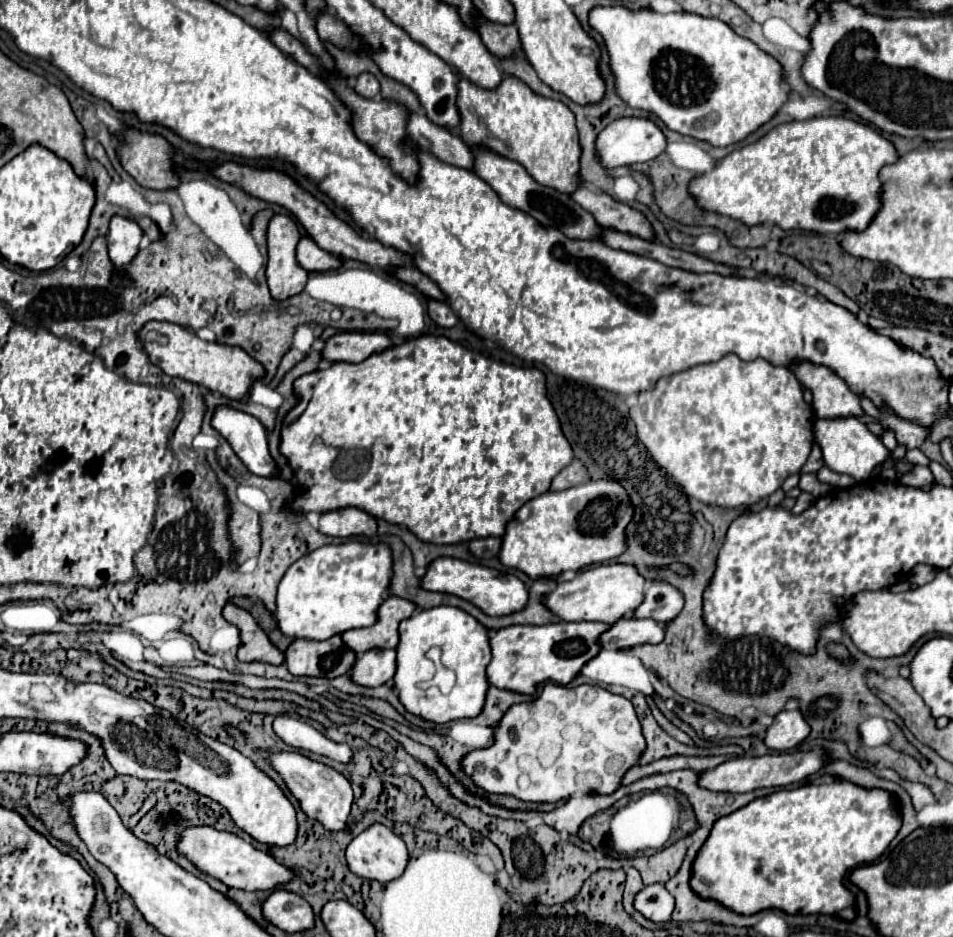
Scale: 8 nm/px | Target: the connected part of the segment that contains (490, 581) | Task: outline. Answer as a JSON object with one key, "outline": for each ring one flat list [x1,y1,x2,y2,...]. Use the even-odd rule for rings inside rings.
{"outline":[[448,556,436,558,428,564,426,574,420,580,420,586,430,592,446,592,446,594,464,598,488,616,506,616,506,614,518,612,520,608,524,608,528,600,528,590,514,574,502,574,498,570,492,570,480,564,472,564,472,562,448,558]]}

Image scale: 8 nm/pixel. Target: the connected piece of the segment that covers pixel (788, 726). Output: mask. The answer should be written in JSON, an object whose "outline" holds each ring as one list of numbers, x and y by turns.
{"outline":[[788,708,774,716,772,726,768,726,768,730,766,730,764,744,770,750,784,752,784,750,796,748,808,734,810,734,810,726,802,718,800,710]]}

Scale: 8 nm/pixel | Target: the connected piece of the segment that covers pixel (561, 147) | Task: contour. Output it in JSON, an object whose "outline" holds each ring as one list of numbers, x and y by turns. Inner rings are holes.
{"outline":[[506,76,496,90,484,90,460,78,460,130,470,146,482,146,498,156,520,162,528,174,550,188,572,194,580,186,580,142,572,112,558,100,536,96,520,80]]}

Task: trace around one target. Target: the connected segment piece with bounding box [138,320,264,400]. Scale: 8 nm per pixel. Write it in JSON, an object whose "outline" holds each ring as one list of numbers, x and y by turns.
{"outline":[[156,320,146,322,138,332,138,340,150,356,150,362,162,368,168,376,178,376,194,384,202,384,204,388,220,392,230,400,240,400,246,396,250,384,264,376,264,368,260,368,260,364,256,364,256,360,252,360,252,356,248,356,242,348,200,340,192,330,180,324]]}

